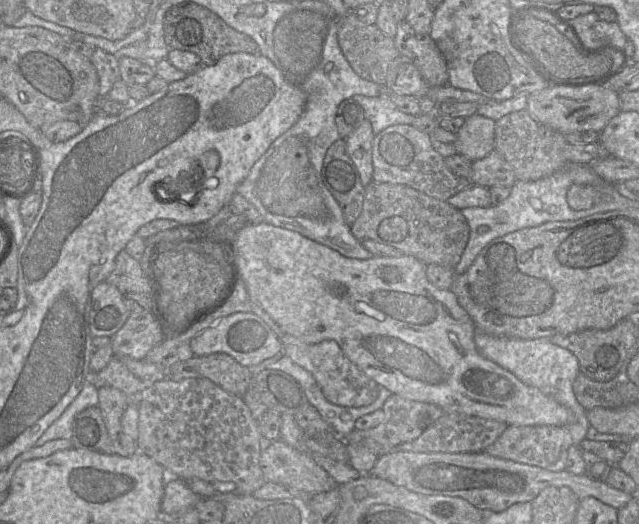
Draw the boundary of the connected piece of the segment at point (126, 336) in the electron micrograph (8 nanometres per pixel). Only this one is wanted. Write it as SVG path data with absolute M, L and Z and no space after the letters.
M150 311L131 312L123 327L111 337L115 355L142 360L164 337Z

